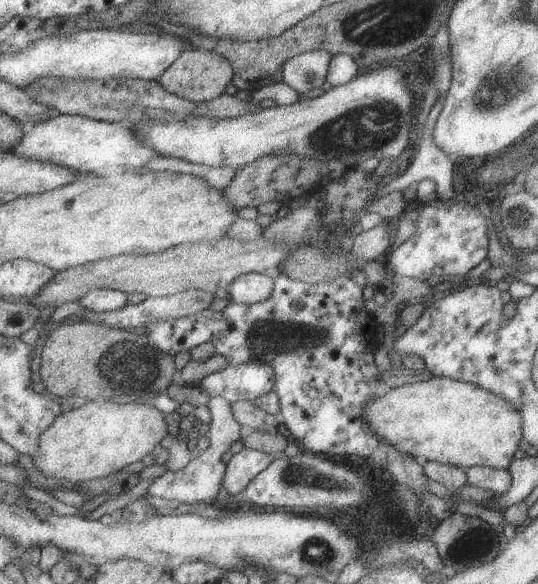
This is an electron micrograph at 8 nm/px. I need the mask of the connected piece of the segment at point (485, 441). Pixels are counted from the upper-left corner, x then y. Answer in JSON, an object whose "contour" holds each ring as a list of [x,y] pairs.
{"contour":[[[432,376],[426,381],[384,390],[362,407],[360,419],[370,431],[375,431],[374,435],[378,439],[386,441],[400,453],[412,455],[420,462],[436,461],[464,469],[470,466],[511,469],[510,463],[522,439],[522,415],[510,403],[474,383],[458,381],[448,376]]]}

